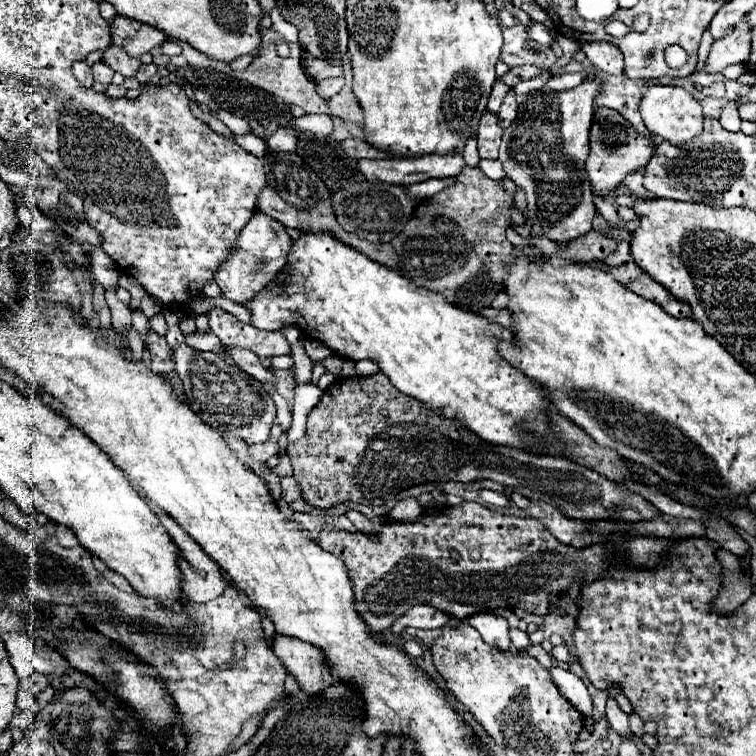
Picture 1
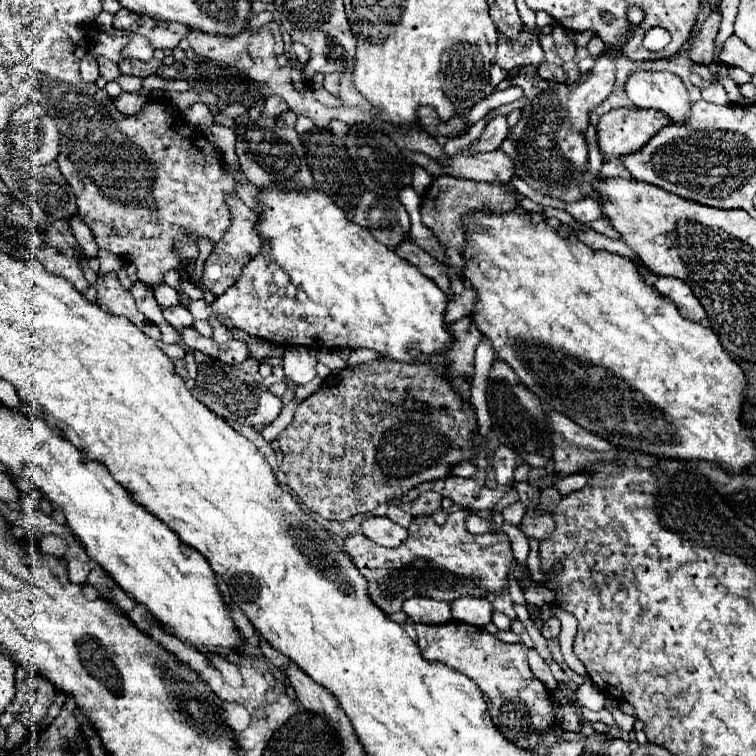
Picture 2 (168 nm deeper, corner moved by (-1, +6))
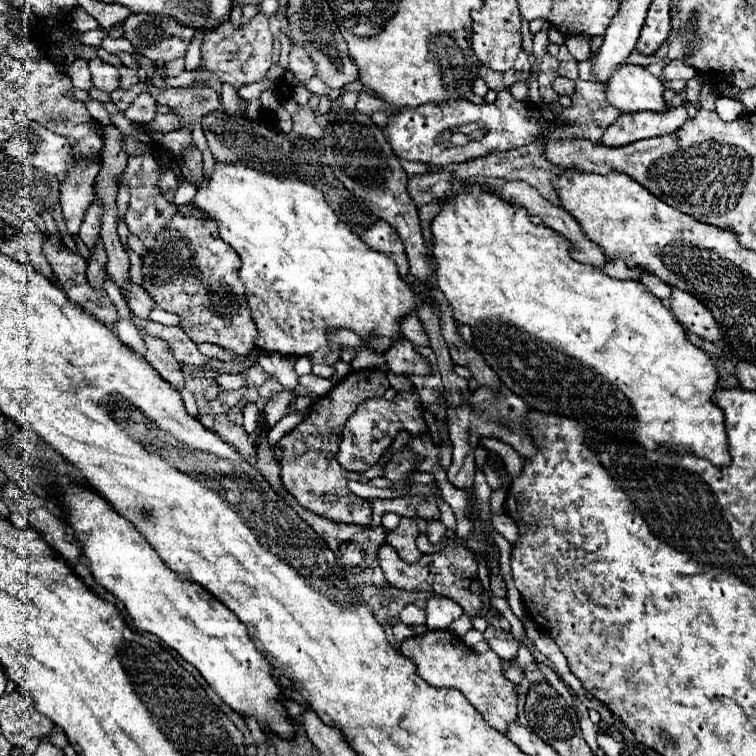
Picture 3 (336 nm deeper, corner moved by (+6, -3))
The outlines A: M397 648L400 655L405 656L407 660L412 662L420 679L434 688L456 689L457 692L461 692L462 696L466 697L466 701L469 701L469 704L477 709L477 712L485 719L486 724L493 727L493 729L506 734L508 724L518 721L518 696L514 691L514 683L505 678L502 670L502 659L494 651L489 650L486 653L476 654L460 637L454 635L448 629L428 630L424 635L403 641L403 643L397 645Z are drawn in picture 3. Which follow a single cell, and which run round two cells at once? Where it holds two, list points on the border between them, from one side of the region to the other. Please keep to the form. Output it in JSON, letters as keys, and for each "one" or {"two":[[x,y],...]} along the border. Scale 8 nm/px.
{"A":"one"}

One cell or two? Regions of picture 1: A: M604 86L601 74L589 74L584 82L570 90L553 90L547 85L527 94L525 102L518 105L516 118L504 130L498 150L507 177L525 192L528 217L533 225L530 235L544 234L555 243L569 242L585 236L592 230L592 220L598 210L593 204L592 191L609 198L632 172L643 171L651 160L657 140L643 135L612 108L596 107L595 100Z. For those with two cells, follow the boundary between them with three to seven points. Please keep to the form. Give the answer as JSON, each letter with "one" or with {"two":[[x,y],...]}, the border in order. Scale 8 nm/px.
{"A":{"two":[[596,107],[593,112],[588,135],[589,153],[584,163],[592,190]]}}

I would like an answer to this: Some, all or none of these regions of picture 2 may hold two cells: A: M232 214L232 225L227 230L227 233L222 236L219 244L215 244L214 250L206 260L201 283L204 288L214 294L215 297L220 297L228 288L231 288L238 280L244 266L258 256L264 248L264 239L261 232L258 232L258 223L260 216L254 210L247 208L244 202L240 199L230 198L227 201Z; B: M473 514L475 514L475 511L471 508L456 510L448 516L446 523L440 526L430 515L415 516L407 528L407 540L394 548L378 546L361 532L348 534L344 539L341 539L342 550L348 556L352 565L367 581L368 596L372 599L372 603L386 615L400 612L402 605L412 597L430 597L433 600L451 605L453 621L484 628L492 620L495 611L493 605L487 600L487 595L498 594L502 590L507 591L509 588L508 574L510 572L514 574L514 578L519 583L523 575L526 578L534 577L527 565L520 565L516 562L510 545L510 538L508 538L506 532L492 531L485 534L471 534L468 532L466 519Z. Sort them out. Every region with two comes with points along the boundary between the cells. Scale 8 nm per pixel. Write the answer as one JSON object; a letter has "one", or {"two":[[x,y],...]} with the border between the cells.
{"A":"one","B":{"two":[[485,598],[463,596],[451,605]]}}

